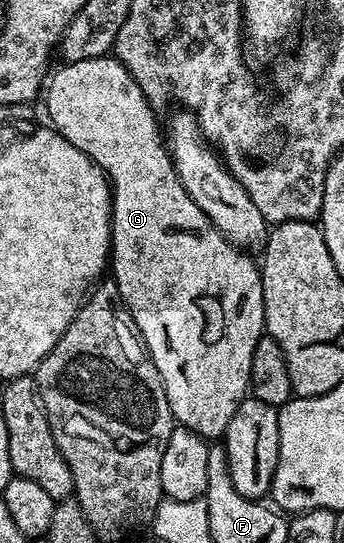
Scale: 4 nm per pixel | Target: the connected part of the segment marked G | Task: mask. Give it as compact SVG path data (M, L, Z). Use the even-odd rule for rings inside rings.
M113 56L93 58L92 60L80 60L79 62L67 62L59 65L58 74L51 73L48 85L44 90L46 98L46 114L50 117L49 125L58 131L68 144L80 148L90 157L97 166L102 169L112 183L112 197L110 200L110 257L109 265L114 266L112 281L118 287L120 296L128 308L128 312L134 321L134 327L138 335L142 337L142 343L154 361L156 372L160 372L160 380L164 384L164 392L168 396L170 410L174 414L175 423L183 430L191 430L207 440L218 440L223 437L232 420L236 416L236 408L240 408L242 401L248 397L250 388L250 373L252 372L252 352L256 352L256 344L264 337L266 321L264 320L264 292L262 291L262 271L259 263L249 258L249 253L243 252L239 247L229 242L223 234L216 229L196 208L196 200L184 192L184 184L180 184L178 173L174 167L174 161L170 158L169 149L164 145L164 134L158 131L158 122L154 119L155 107L140 92L136 80L124 68L124 64Z

